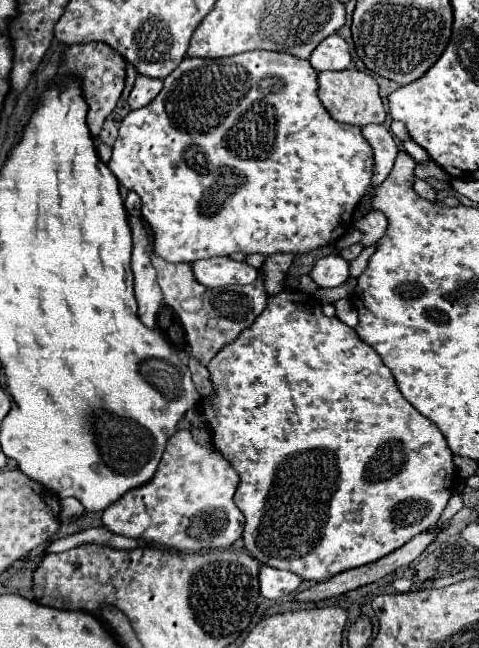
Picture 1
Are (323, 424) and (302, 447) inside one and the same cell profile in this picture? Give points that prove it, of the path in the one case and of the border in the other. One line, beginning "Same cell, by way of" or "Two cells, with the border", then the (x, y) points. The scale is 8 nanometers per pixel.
Same cell, by way of (331, 427), (324, 434)

